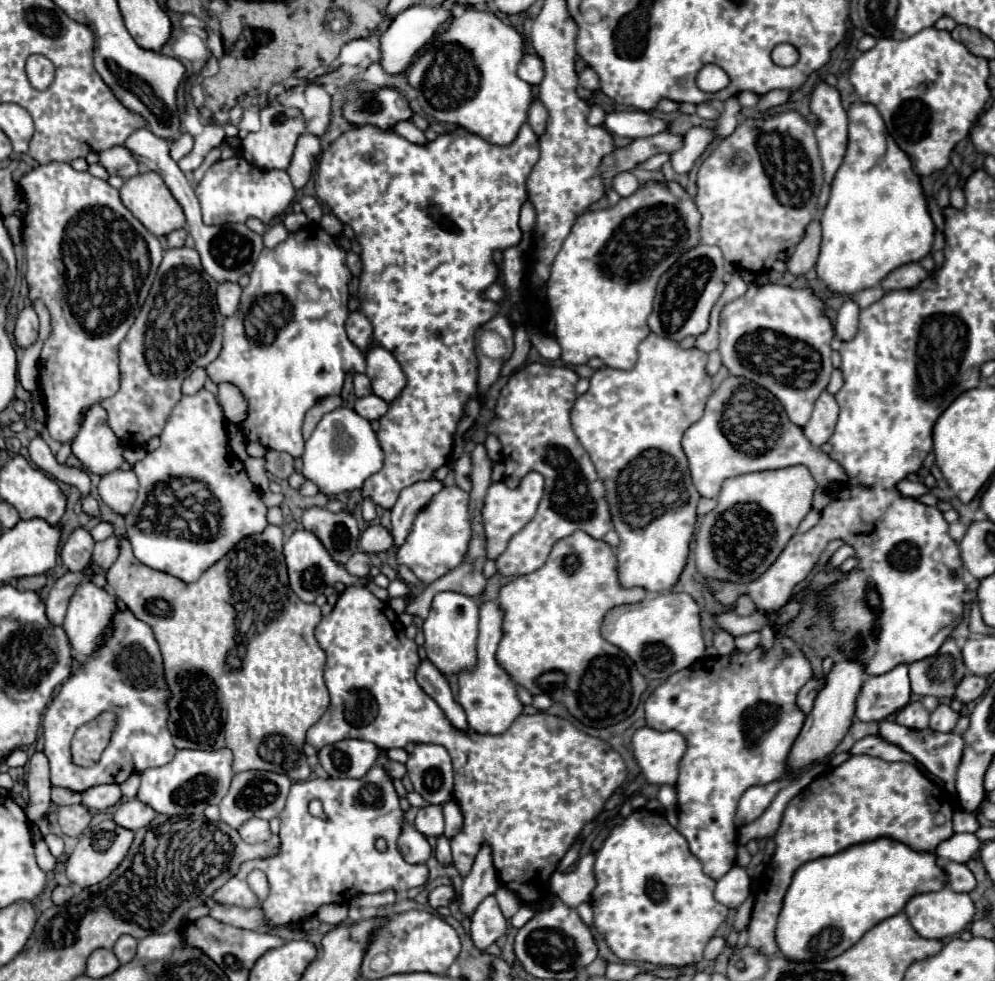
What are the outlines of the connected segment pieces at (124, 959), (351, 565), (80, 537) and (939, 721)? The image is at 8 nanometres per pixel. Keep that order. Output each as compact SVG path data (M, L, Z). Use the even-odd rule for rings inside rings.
M121 935L113 947L113 953L125 965L135 957L135 949L137 949L137 939L133 939L131 935Z
M357 551L349 557L349 561L345 563L345 569L351 573L351 575L357 575L357 577L367 577L369 575L369 569L371 569L371 559L365 551Z
M75 529L67 541L61 547L61 561L69 571L83 571L83 567L89 563L91 551L95 547L95 541L85 529Z
M941 703L937 705L935 711L931 711L931 719L929 719L929 727L933 731L951 731L955 727L959 719L959 713L955 713L947 703Z

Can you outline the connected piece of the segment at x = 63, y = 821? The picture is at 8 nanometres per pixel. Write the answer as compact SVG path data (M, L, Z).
M73 805L73 807L59 807L57 809L59 827L65 835L77 837L81 835L89 823L91 823L91 811L85 805Z

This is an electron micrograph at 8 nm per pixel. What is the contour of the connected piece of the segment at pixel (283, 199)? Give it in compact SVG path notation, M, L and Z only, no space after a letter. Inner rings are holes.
M237 155L213 163L203 175L201 183L195 187L195 193L201 203L205 225L245 223L249 217L257 217L265 225L271 225L289 209L297 191L287 171L261 171Z

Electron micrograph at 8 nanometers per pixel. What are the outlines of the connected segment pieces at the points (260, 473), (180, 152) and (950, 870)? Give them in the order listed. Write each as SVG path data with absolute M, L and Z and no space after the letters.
M249 457L247 461L244 461L245 470L250 481L259 487L261 491L269 488L270 480L266 474L265 459Z
M183 133L179 141L171 143L169 153L173 155L173 161L179 161L179 159L181 159L181 157L185 157L191 149L193 149L193 137L191 137L189 133Z
M947 863L947 865L943 865L943 869L947 873L947 883L949 883L949 887L953 891L957 891L957 893L971 893L977 887L977 879L969 871L967 865Z

